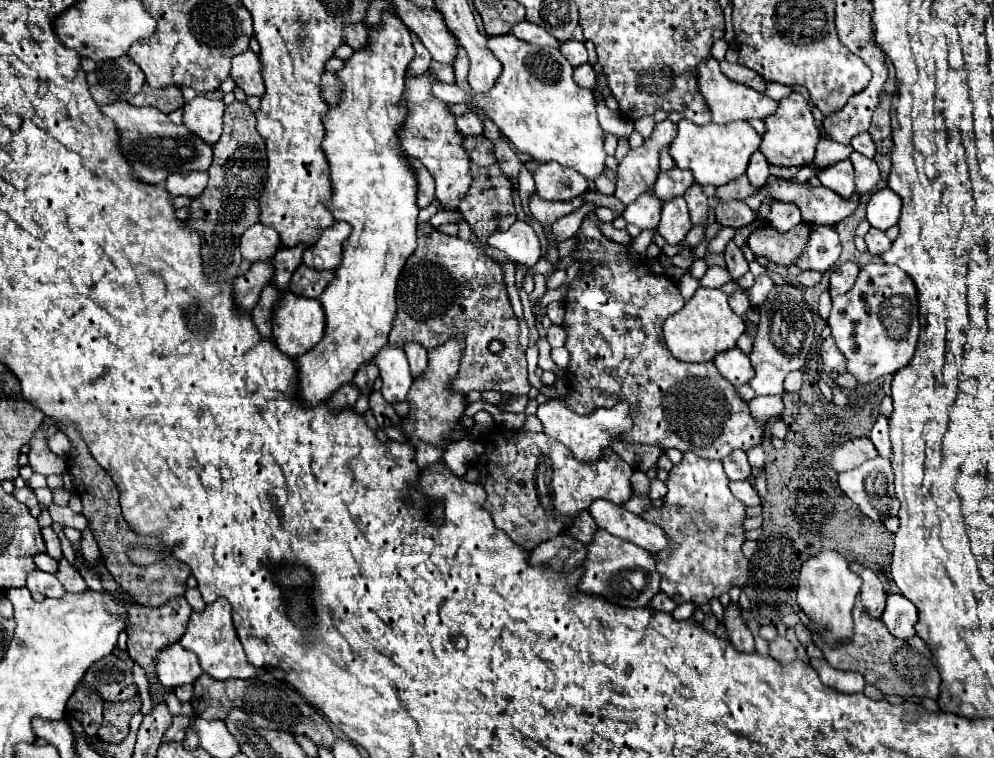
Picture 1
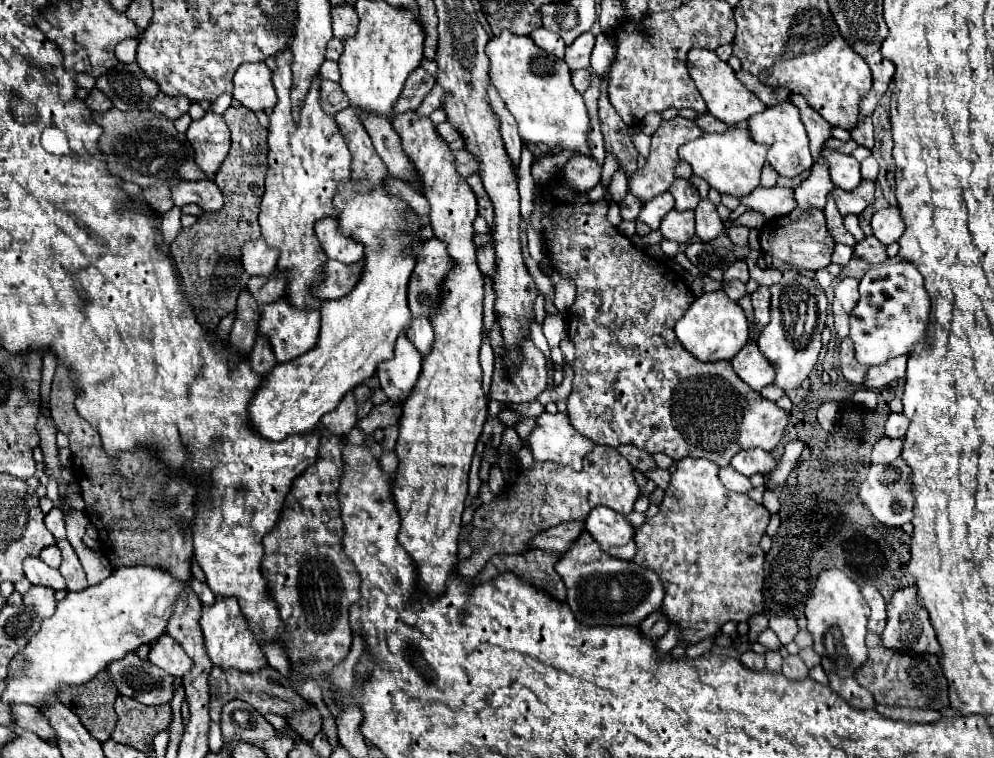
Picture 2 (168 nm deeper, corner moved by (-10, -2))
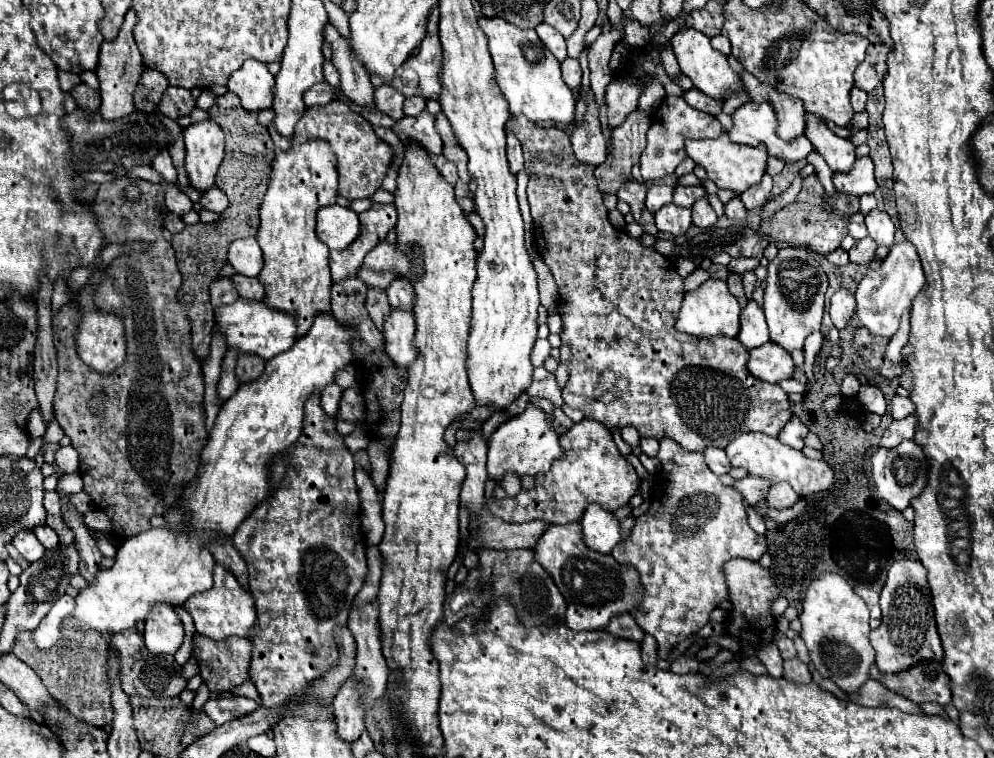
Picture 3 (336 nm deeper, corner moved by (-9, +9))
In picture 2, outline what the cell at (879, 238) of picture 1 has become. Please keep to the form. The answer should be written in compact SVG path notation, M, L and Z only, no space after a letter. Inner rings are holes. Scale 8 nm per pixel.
M874 235L866 237L862 243L856 243L854 255L862 257L868 263L882 263L884 259L888 259L886 245L882 245L878 239L874 239Z

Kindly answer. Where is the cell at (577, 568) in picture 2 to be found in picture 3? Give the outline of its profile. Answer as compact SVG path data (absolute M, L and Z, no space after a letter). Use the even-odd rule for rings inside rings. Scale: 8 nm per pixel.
M579 522L567 526L549 526L533 546L535 560L551 574L555 586L567 600L567 628L599 630L609 624L613 614L629 612L641 600L639 576L633 568L617 564L611 554L599 554L585 546Z

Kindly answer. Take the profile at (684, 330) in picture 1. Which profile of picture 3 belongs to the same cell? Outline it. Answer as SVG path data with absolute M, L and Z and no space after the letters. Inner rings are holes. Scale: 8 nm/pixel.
M709 278L697 290L685 294L675 328L685 334L691 334L691 336L705 336L705 338L729 336L729 338L735 338L739 332L739 314L741 314L739 302L729 292L727 282Z

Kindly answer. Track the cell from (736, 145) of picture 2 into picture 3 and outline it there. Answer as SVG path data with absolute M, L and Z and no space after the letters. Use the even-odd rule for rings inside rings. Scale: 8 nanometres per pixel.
M723 132L715 140L687 140L687 156L695 160L695 164L703 166L707 172L707 178L717 184L717 188L731 190L735 194L743 194L747 188L757 186L765 174L767 168L767 148L765 144L759 146L741 146L727 140L727 134Z

